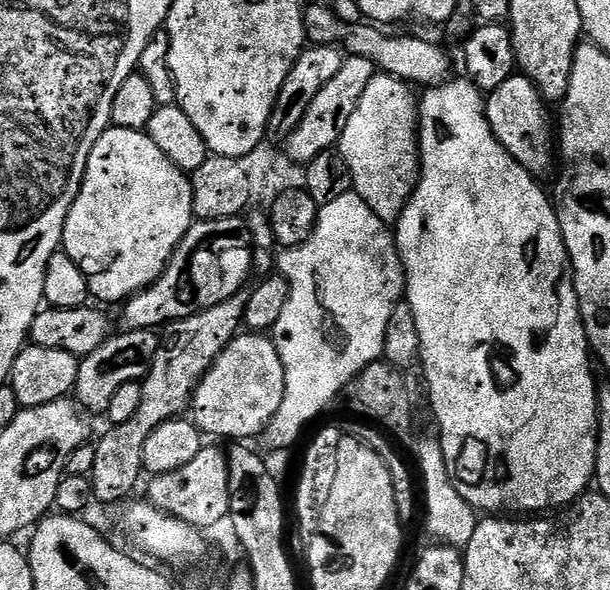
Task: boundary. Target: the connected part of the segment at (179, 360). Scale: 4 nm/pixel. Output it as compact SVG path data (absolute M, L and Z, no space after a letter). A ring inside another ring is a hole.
M243 289L228 297L228 301L212 305L212 309L173 320L161 328L156 357L145 379L141 380L142 392L136 413L132 413L128 421L113 424L109 428L111 431L94 447L94 467L88 478L95 500L118 503L121 499L131 498L129 495L133 493L138 478L144 475L144 441L148 441L156 425L164 425L164 421L179 418L185 412L182 410L191 406L194 391L210 366L217 361L220 353L224 353L235 335L243 330L244 309L248 305L249 296L250 291Z

